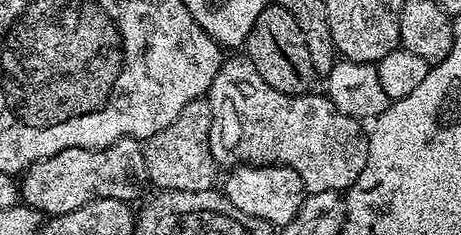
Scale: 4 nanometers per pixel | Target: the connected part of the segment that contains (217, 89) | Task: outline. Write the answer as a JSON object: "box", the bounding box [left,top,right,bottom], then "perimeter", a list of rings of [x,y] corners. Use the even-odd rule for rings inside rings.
{"box":[206,58,368,193],"perimeter":[[[231,58],[231,88],[227,88],[227,68],[222,66],[217,70],[217,78],[213,78],[211,89],[206,94],[206,100],[213,110],[213,126],[209,132],[209,146],[211,153],[215,159],[216,165],[227,167],[227,170],[234,170],[240,166],[251,166],[257,164],[284,164],[293,170],[297,170],[297,174],[301,174],[304,189],[308,193],[312,192],[338,192],[350,188],[353,182],[357,182],[357,178],[361,174],[361,170],[365,170],[365,162],[367,161],[367,138],[368,133],[362,128],[360,121],[354,116],[347,116],[341,111],[336,104],[331,101],[331,97],[326,94],[308,94],[305,96],[286,96],[284,92],[273,90],[273,86],[269,86],[269,82],[265,82],[265,78],[261,78],[261,74],[257,74],[257,70],[251,65],[251,61],[246,58]],[[227,96],[231,96],[231,112],[227,112]]]}

